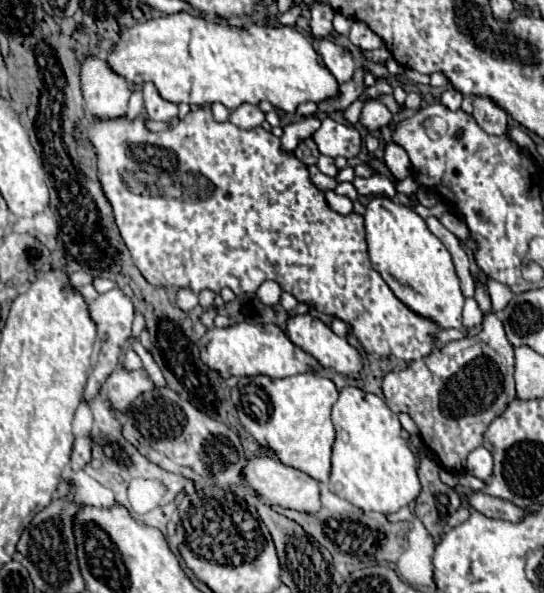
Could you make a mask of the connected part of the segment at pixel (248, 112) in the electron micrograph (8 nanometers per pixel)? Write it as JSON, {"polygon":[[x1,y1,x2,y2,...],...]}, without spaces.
{"polygon":[[242,104,240,108,230,112,230,122,242,130,252,130,264,122,264,112,258,106]]}

